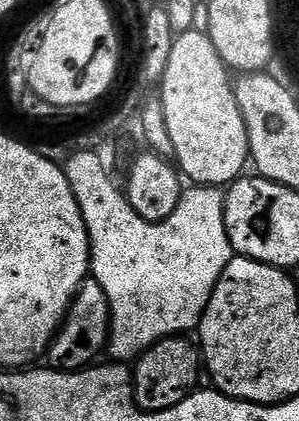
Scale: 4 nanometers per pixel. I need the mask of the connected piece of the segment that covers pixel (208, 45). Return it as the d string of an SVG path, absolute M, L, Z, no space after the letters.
M193 30L177 35L170 50L170 62L159 81L161 84L158 99L162 102L162 110L166 114L166 126L170 129L171 140L174 141L175 163L187 179L188 176L192 179L189 181L193 185L227 186L232 181L240 179L250 160L246 122L242 118L242 110L238 110L236 89L230 80L228 84L228 76L230 77L229 69L214 50L214 42L208 37L207 31Z

